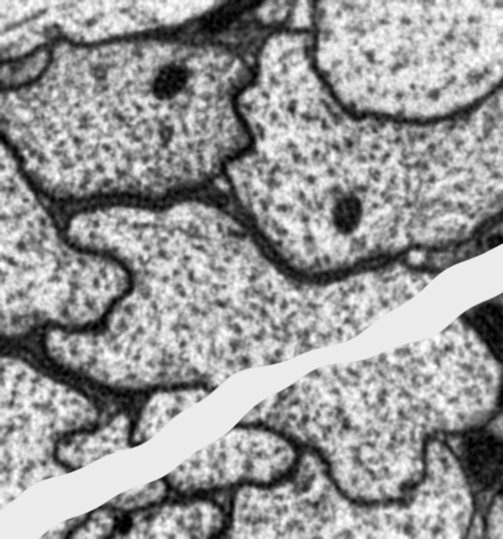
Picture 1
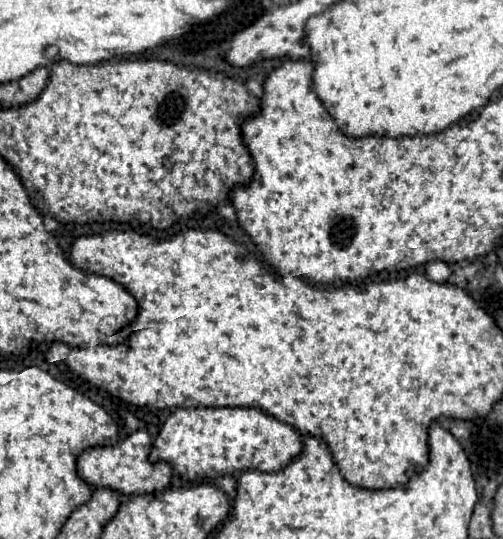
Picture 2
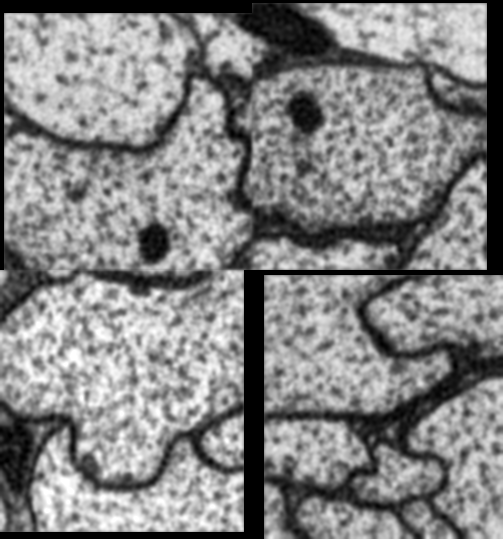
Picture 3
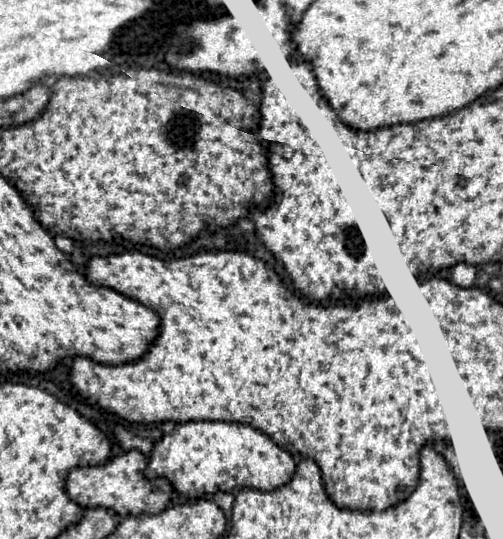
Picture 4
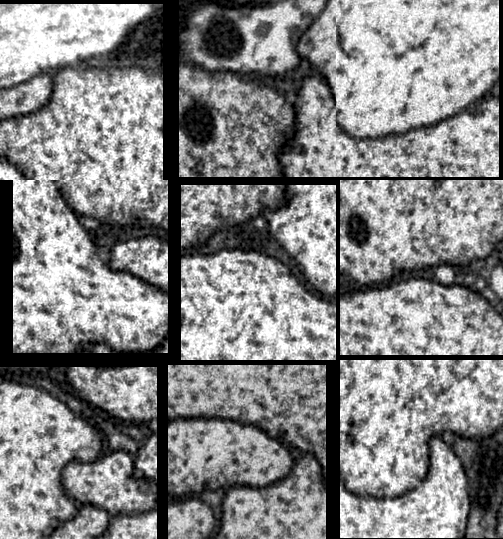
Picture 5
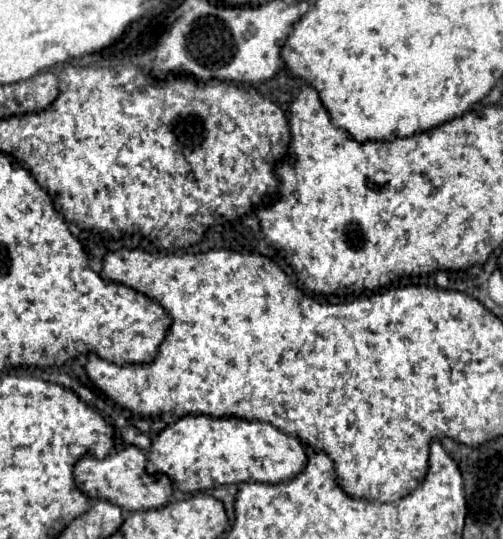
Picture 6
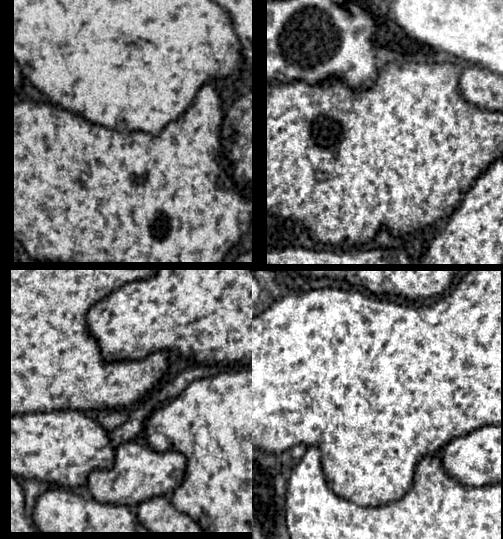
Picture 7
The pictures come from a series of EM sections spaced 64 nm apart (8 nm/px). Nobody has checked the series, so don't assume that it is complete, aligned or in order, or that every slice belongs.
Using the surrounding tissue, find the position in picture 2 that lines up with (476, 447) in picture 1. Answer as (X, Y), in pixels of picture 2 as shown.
(477, 429)

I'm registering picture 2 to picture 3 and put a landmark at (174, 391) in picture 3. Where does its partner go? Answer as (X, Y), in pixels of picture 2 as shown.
(329, 395)

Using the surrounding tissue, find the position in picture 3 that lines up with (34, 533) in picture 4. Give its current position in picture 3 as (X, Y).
(472, 523)

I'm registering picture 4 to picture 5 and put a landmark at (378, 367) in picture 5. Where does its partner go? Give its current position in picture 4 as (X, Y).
(372, 380)

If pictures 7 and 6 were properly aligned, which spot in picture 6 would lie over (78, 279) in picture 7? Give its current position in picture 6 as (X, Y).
(183, 286)

